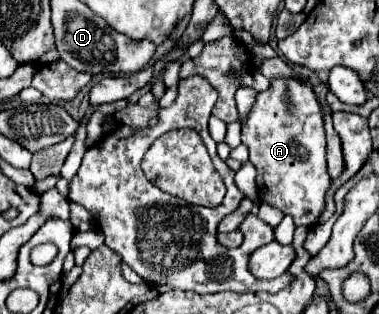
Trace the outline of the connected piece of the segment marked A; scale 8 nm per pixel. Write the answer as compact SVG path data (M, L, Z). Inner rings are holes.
M270 80L266 92L256 94L256 102L248 116L242 120L242 142L250 150L250 162L258 170L258 196L262 202L276 206L284 214L290 214L298 226L314 226L318 214L324 210L324 194L330 186L326 170L326 142L322 128L322 108L316 100L314 88L304 80Z

